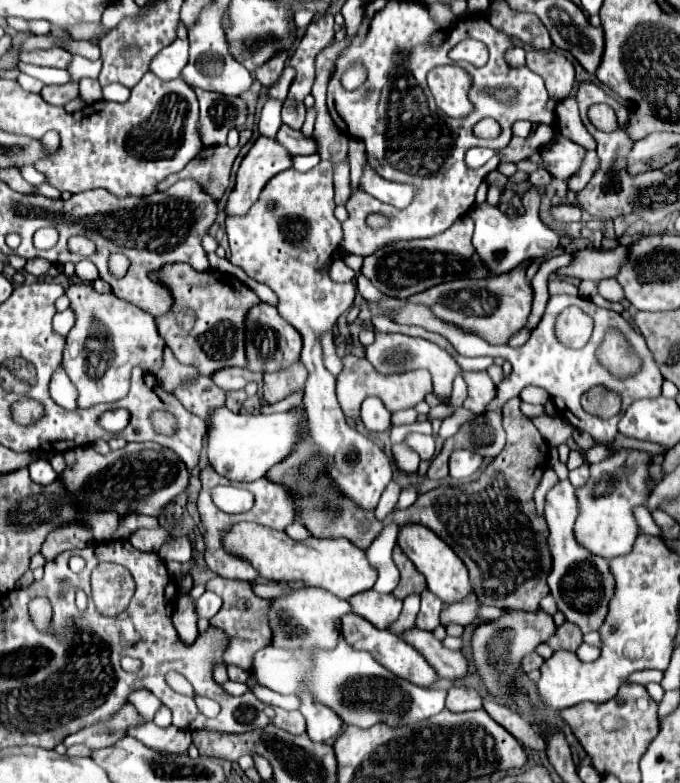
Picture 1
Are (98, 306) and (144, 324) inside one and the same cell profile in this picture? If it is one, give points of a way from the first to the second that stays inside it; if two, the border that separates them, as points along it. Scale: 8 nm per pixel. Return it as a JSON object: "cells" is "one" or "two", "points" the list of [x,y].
{"cells":"one","points":[[119,328]]}

